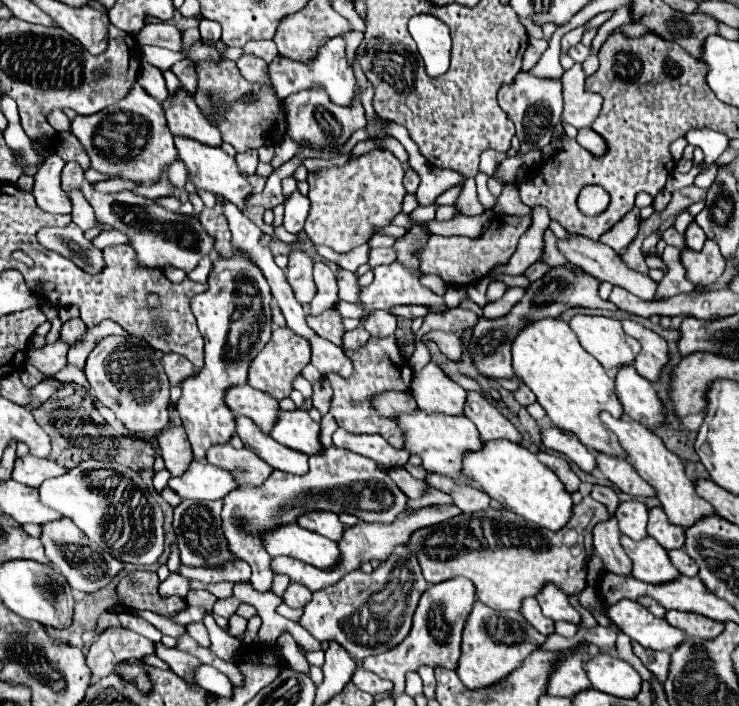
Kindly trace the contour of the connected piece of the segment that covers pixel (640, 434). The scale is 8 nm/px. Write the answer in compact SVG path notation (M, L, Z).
M605 411L601 413L599 419L609 427L611 433L617 435L619 445L627 453L627 461L633 465L633 469L657 491L657 499L661 501L661 507L667 513L667 517L669 517L671 523L681 525L681 527L689 527L697 519L701 519L701 517L705 517L709 513L713 515L711 503L707 503L703 497L699 497L695 493L693 481L685 475L685 467L683 467L681 459L675 453L671 453L653 431L649 431L639 421L633 421L629 417L615 419L613 415L609 415Z

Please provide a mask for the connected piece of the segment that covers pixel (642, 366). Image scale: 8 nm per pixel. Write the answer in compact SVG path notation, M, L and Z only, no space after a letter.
M621 319L621 325L623 325L623 331L627 331L631 337L635 337L641 343L641 351L637 353L633 367L645 379L655 381L659 377L661 367L667 363L665 339L633 319Z

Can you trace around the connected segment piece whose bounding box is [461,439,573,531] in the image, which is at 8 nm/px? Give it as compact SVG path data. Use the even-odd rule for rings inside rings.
M507 439L485 441L481 449L465 451L461 463L461 473L465 477L469 477L491 499L497 499L505 509L515 511L527 521L551 531L559 531L569 521L573 511L571 495L565 491L563 483L559 483L559 477L523 445Z

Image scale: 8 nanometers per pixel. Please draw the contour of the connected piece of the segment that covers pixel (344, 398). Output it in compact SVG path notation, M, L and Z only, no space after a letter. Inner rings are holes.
M369 339L369 343L361 347L361 351L348 351L345 354L351 359L355 371L349 379L327 373L327 379L333 389L329 413L335 417L337 425L349 433L377 433L385 437L393 447L401 447L401 431L397 431L393 419L377 415L377 411L373 411L369 403L369 399L381 391L409 391L413 371L407 359L397 351L397 339Z

